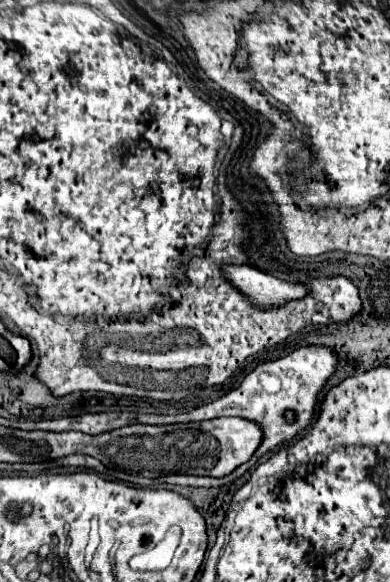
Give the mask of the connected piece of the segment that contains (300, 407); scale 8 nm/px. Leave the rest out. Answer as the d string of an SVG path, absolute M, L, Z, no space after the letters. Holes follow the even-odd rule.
M308 345L308 347L300 347L296 351L292 351L286 357L274 359L274 361L266 361L262 365L258 365L250 375L246 375L246 379L242 381L242 385L230 393L226 393L224 397L196 407L190 413L182 413L182 415L150 415L146 419L146 423L154 423L154 425L162 425L162 423L190 423L190 421L204 421L204 419L214 419L214 417L246 417L246 419L256 419L262 429L264 429L264 441L260 443L258 451L252 455L252 459L244 465L240 465L238 469L234 469L230 475L220 477L220 479L174 479L174 475L156 479L156 483L178 483L178 485L194 485L194 487L220 487L226 483L232 483L234 479L238 479L240 475L244 475L248 469L252 469L260 457L264 457L268 451L274 451L276 447L292 441L298 433L302 433L312 417L314 417L314 409L316 409L316 401L318 401L318 393L324 389L324 385L328 383L328 379L336 373L338 367L338 355L332 347L326 345ZM262 375L272 375L280 381L280 389L270 393L262 387L260 377ZM292 409L296 413L296 421L288 423L284 421L284 411Z

